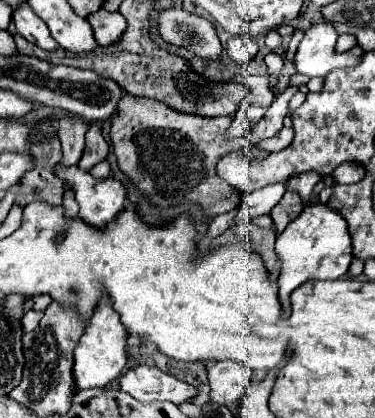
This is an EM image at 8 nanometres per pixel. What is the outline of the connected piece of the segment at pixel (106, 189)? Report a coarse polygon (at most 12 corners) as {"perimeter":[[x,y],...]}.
{"perimeter":[[78,167],[56,169],[72,185],[78,219],[104,229],[124,209],[124,185]]}

